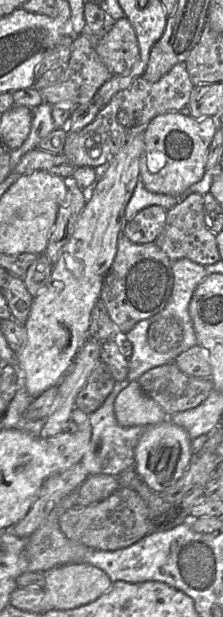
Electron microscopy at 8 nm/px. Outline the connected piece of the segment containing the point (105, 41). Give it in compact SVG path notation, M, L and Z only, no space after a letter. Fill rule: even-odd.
M126 16L109 21L108 28L97 43L96 52L112 75L129 73L139 59L139 44Z

